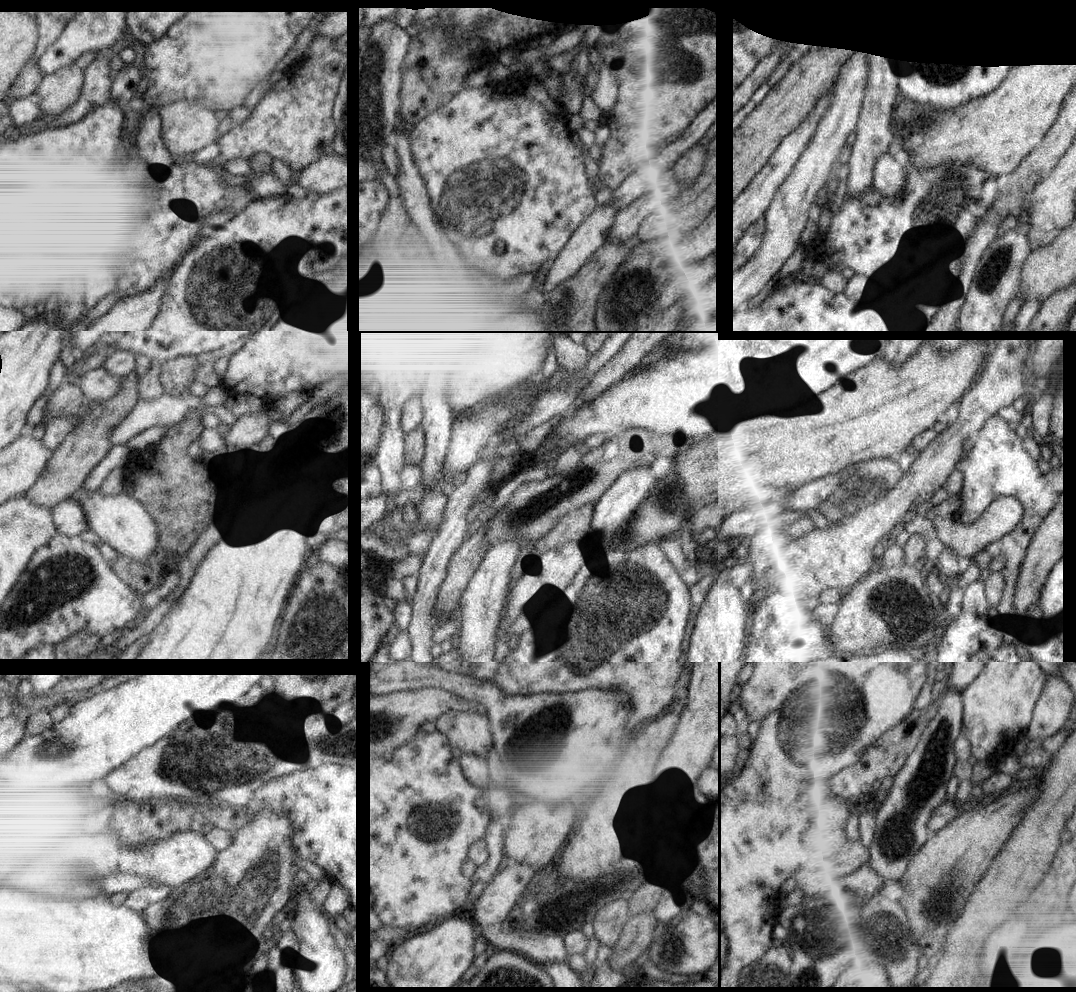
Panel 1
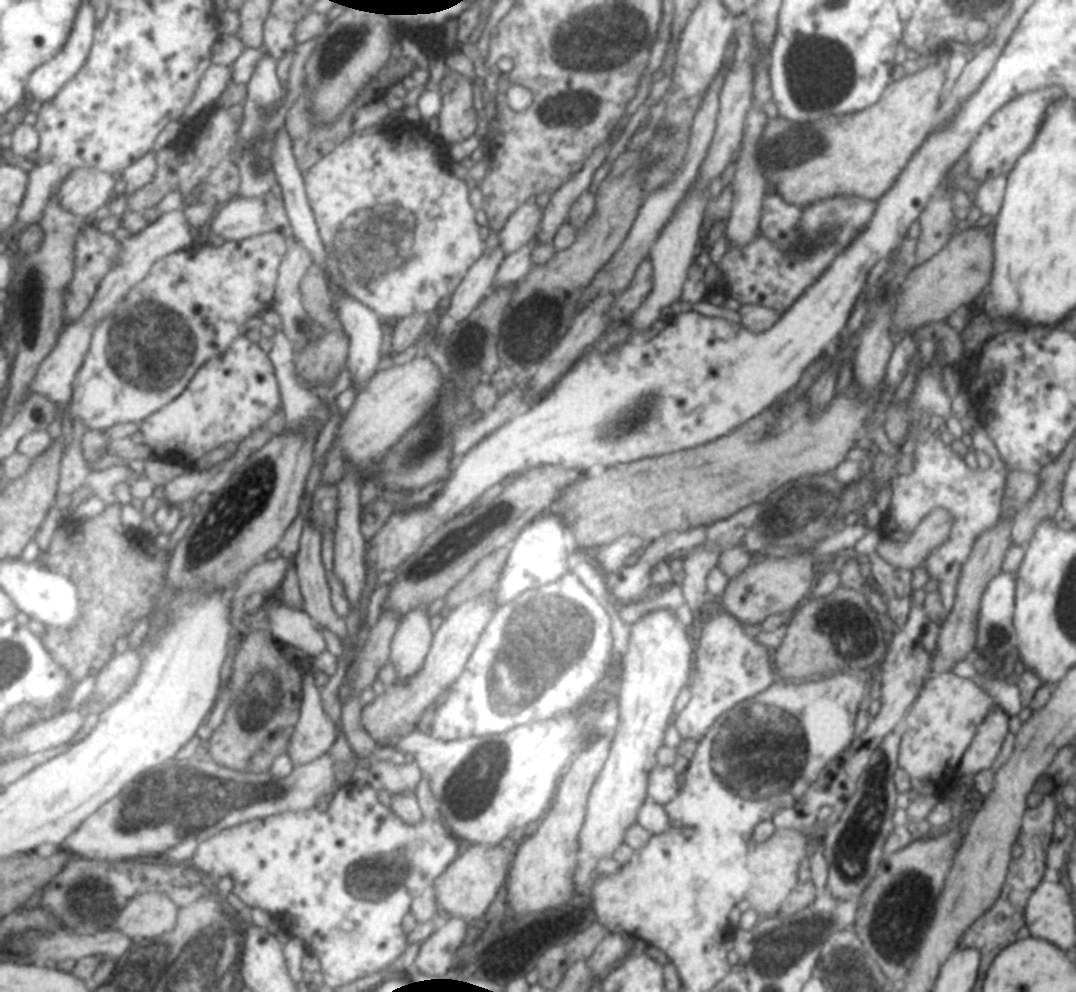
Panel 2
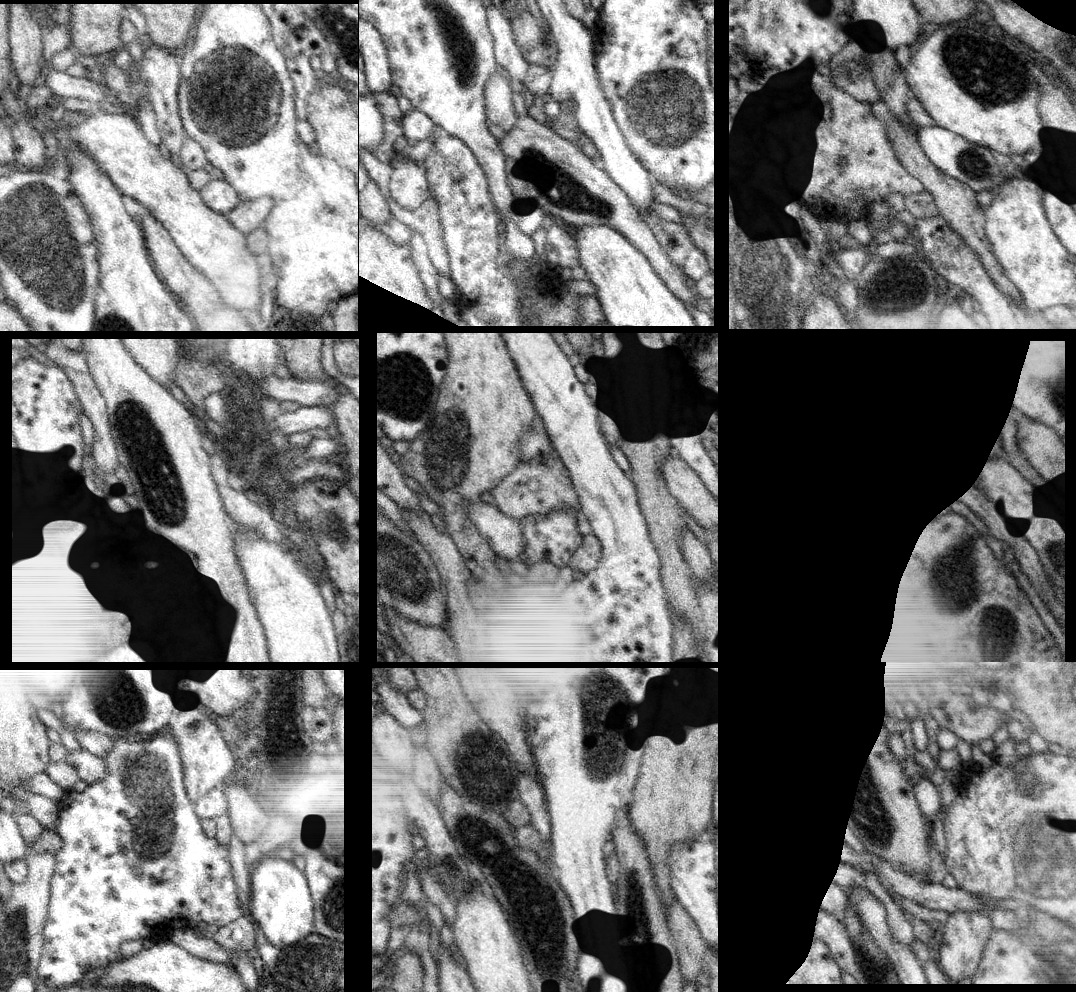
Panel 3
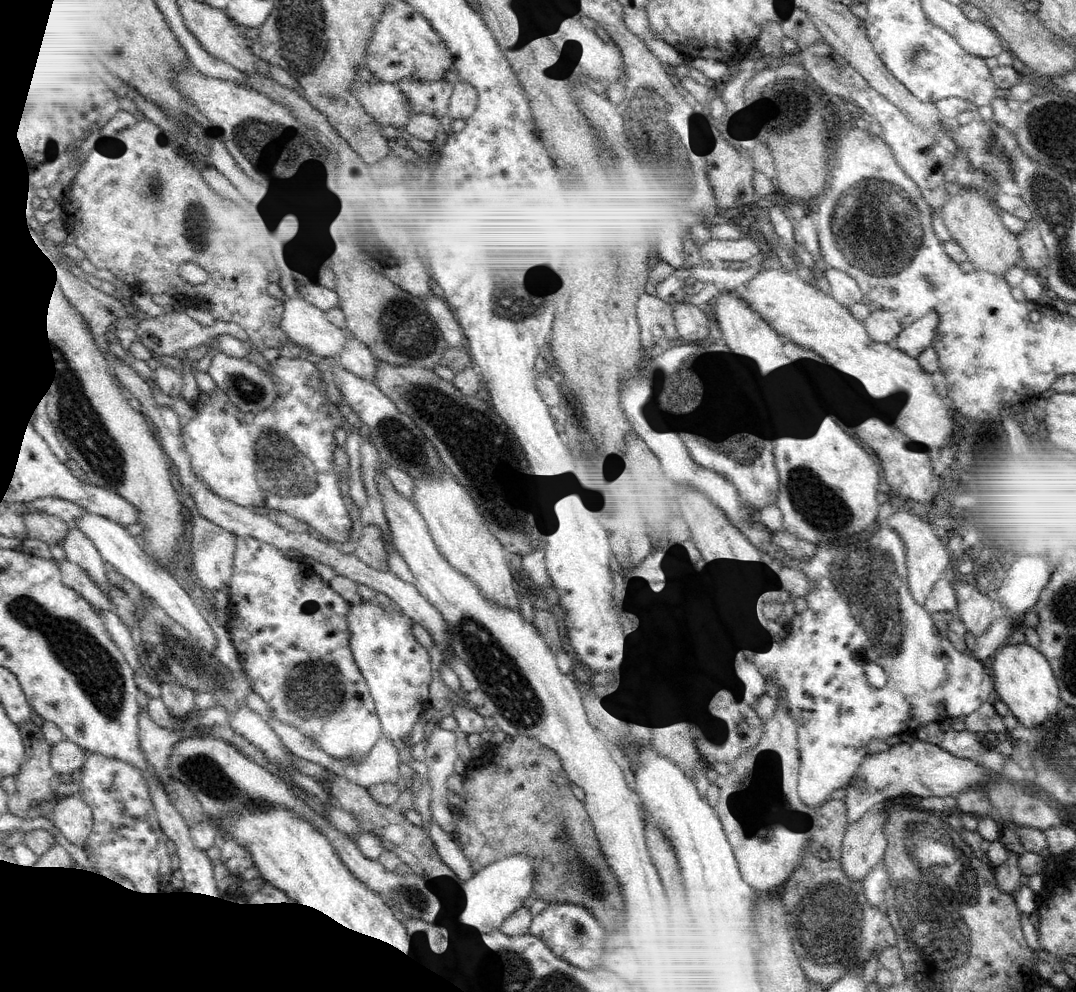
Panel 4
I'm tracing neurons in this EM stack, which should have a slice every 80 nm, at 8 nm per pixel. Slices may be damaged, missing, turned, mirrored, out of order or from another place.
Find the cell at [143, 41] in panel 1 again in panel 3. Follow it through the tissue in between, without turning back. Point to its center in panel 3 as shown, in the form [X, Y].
[366, 35]

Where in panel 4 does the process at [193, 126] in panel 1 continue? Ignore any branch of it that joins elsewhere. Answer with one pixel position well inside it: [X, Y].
[158, 741]

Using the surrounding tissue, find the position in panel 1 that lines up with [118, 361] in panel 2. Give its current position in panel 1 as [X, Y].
[202, 302]

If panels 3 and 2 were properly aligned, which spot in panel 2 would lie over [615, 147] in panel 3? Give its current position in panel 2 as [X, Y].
[96, 318]

